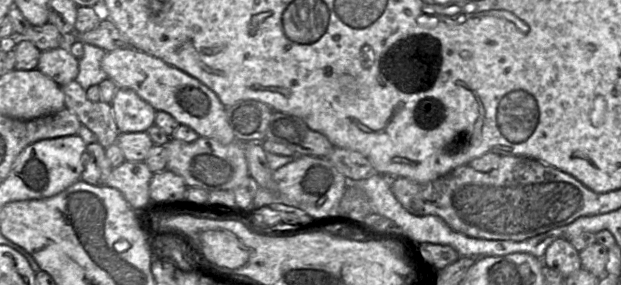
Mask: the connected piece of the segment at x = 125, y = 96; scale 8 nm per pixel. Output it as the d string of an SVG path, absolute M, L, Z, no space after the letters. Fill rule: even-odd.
M119 88L111 107L120 133L145 132L155 124L157 111L131 89Z

